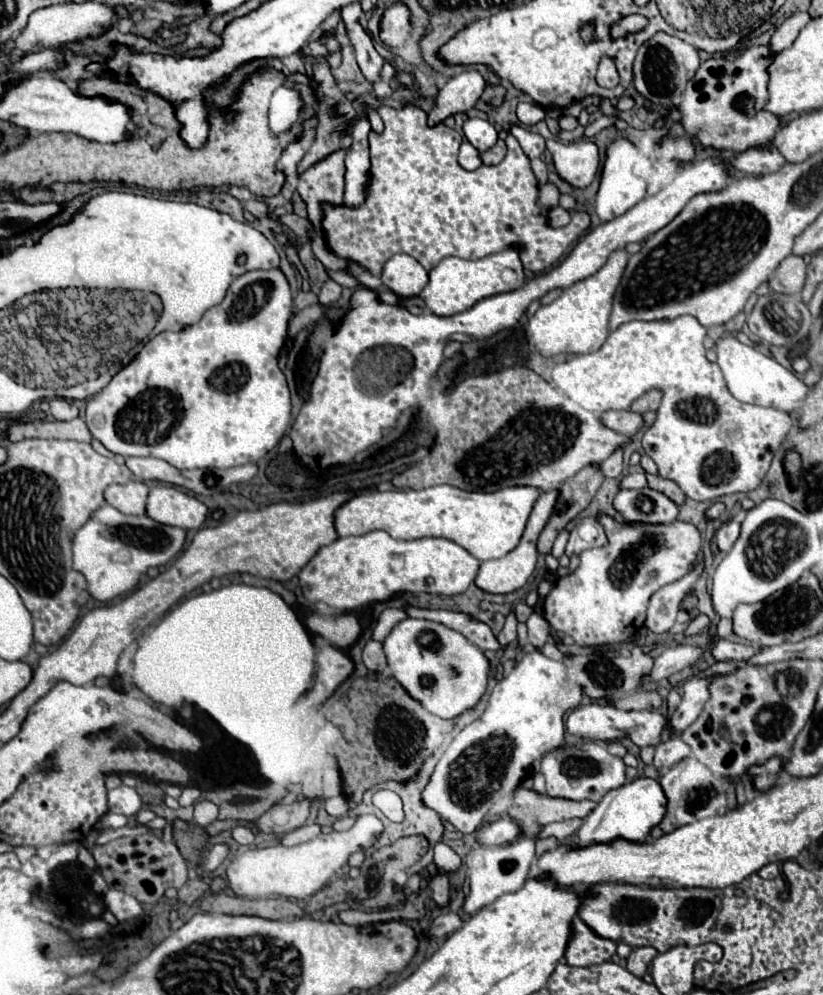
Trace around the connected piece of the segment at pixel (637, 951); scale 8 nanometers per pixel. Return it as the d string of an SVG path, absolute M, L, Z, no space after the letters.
M633 948L629 958L627 958L627 968L633 976L643 978L651 960L657 956L657 952L653 948Z

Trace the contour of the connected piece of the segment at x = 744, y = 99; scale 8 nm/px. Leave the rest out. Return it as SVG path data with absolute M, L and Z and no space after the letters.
M739 96L737 102L735 102L735 106L737 106L737 110L741 110L747 116L755 114L755 100L749 98L749 96Z

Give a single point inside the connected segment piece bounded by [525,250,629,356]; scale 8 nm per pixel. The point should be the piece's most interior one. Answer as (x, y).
(577, 322)

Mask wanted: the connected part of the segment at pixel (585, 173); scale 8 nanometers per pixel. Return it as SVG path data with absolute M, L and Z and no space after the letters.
M589 138L569 144L547 140L547 148L553 154L559 176L565 178L573 188L585 188L593 182L599 170L599 148L595 142Z

